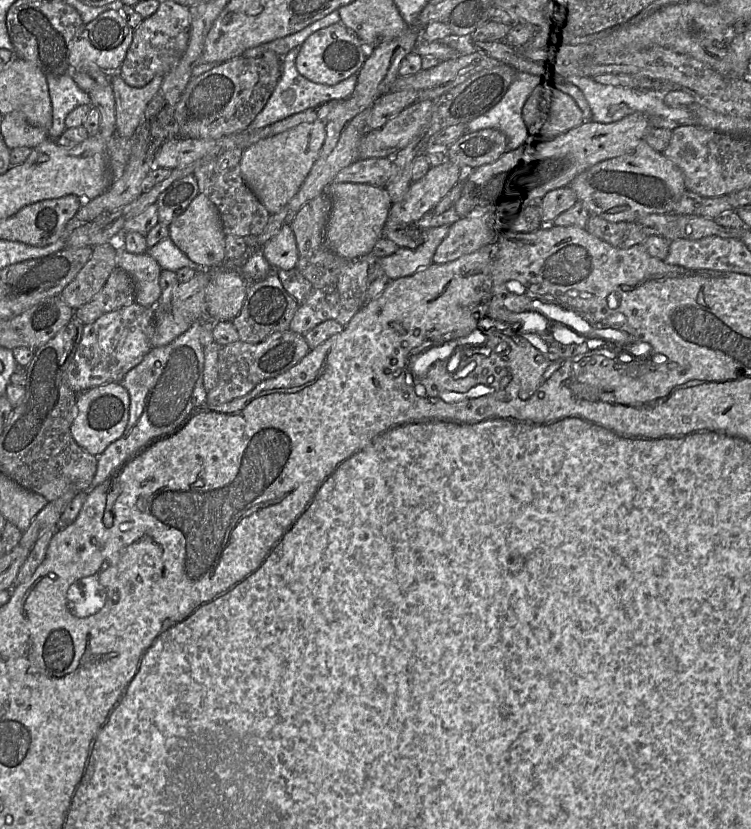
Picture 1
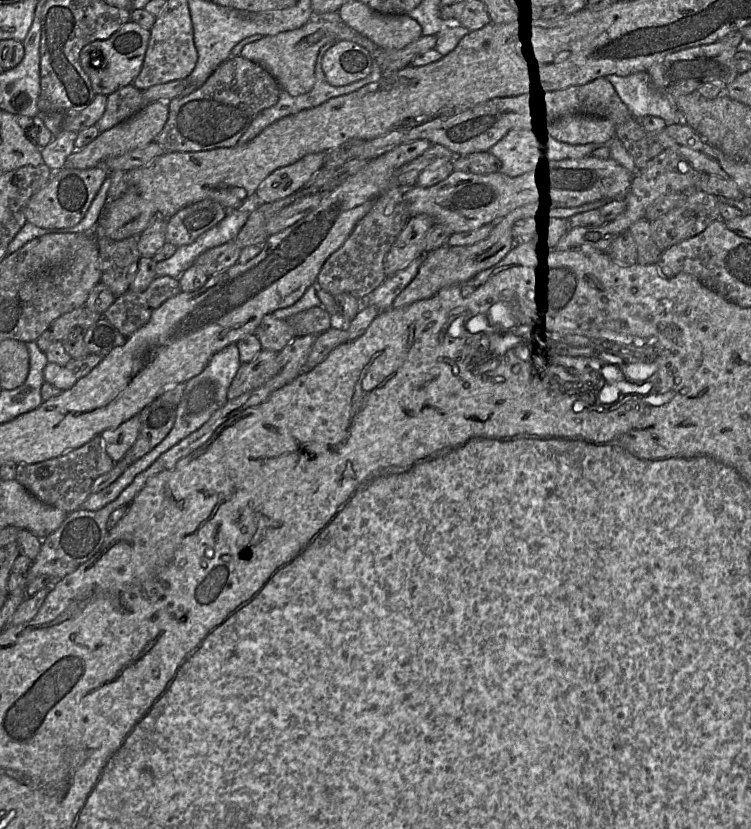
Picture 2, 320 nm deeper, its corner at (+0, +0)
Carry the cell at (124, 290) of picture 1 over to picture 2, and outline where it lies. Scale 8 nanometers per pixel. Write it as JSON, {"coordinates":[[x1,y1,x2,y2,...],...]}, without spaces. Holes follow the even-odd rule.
{"coordinates":[[157,276,145,291,130,289,117,297,103,317,128,338,149,321,153,310,180,292,178,279]]}

